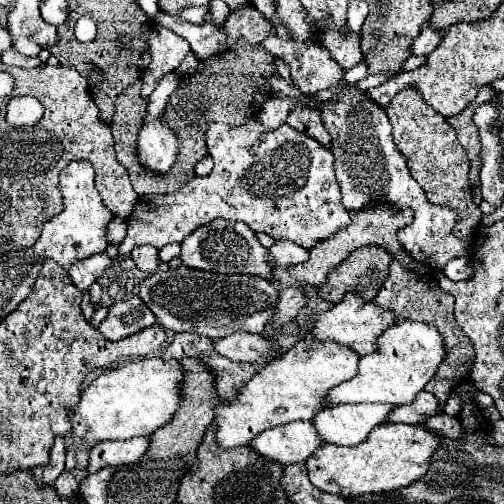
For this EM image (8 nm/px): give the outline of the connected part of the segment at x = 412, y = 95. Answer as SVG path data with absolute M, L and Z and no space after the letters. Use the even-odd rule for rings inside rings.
M482 86L478 90L476 100L472 104L468 104L464 112L448 118L454 128L450 128L446 118L442 114L434 112L422 100L422 96L416 88L404 88L402 92L398 92L392 98L392 102L386 108L390 124L392 124L394 144L404 154L412 178L424 188L424 192L426 192L426 196L432 204L448 206L456 212L458 218L456 218L452 234L456 234L456 238L460 238L460 240L472 238L474 232L478 230L478 224L480 224L480 218L482 218L480 208L472 198L472 186L480 184L478 172L480 172L480 164L482 164L480 162L480 138L478 138L478 128L472 122L472 114L480 104L490 102L492 96L494 96L494 88L492 86ZM462 146L470 154L470 166L468 166L466 150ZM468 168L470 168L470 180L468 180Z

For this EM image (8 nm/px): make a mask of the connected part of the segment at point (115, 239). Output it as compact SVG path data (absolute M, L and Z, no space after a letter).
M112 218L106 228L106 238L108 238L108 244L120 244L126 238L126 220Z

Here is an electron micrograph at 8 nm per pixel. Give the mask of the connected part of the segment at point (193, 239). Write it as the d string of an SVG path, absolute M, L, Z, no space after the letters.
M216 218L196 228L184 242L180 252L182 264L188 268L222 272L222 274L258 274L262 278L272 276L272 266L266 258L266 248L258 244L254 232L244 222Z

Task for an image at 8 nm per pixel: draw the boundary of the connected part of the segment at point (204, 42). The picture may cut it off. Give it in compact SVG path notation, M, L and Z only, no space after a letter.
M158 12L156 22L170 28L178 36L184 36L190 42L192 52L200 60L206 60L208 56L214 56L214 54L226 50L222 26L190 26L188 22L174 20L174 16L166 16L162 12Z

